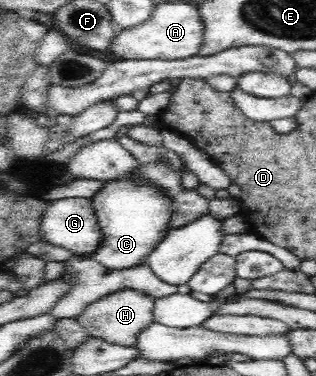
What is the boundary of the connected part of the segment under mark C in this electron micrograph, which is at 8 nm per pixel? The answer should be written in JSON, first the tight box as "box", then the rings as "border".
{"box":[91,163,173,270],"border":[[[142,163],[127,178],[103,181],[103,186],[91,198],[98,226],[104,241],[92,254],[101,265],[111,270],[123,270],[137,266],[167,237],[173,217],[172,198],[156,184],[142,180]]]}

